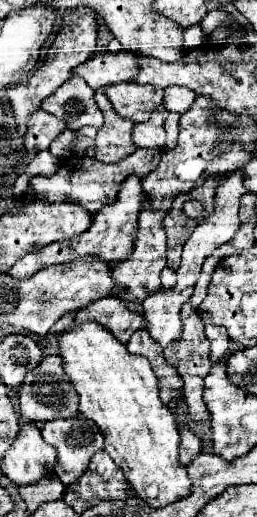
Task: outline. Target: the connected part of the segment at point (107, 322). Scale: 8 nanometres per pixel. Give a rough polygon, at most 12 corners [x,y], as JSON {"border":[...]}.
{"border":[[118,297],[80,309],[74,327],[96,321],[120,343],[144,329],[144,317]]}

